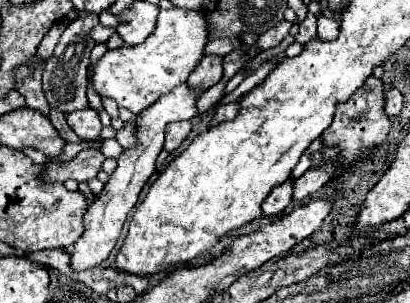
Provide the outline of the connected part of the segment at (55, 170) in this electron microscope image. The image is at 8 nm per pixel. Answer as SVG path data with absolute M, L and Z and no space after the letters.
M89 148L89 150L79 152L71 162L67 162L63 166L47 162L43 178L55 180L55 182L65 182L69 178L73 178L77 182L85 182L85 180L91 180L97 176L103 162L105 162L105 156L99 150Z

